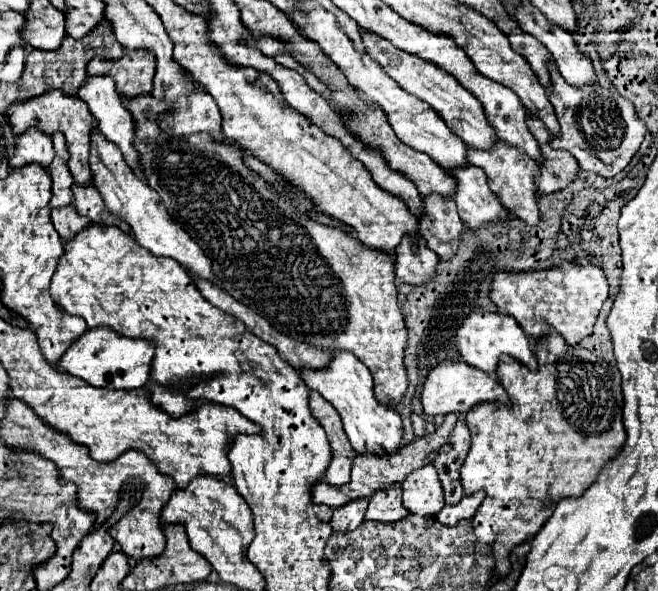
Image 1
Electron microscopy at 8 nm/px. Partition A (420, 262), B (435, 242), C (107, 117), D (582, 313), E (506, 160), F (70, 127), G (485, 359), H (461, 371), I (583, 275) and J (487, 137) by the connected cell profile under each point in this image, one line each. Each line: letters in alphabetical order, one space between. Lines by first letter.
A
B
C
D I
E
F
G
H
J

